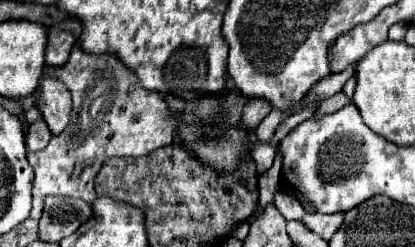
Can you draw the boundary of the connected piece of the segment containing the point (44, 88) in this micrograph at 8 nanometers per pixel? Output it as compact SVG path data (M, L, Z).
M43 75L39 83L39 95L35 95L35 107L41 111L43 121L49 125L51 133L61 133L69 123L71 113L71 93L69 89L53 77Z

